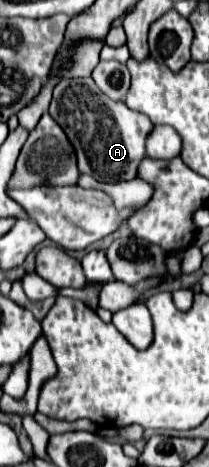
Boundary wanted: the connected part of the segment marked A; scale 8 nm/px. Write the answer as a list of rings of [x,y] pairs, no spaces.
[[[64,78],[54,86],[50,116],[62,126],[76,148],[78,168],[100,182],[134,180],[140,160],[146,156],[144,142],[152,130],[148,116],[130,110],[124,102],[112,102],[92,78]]]

